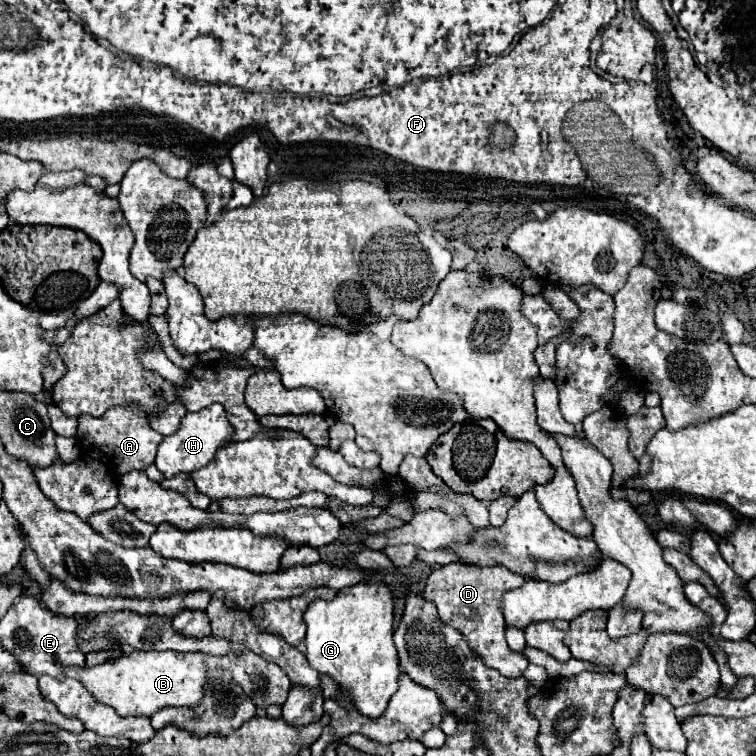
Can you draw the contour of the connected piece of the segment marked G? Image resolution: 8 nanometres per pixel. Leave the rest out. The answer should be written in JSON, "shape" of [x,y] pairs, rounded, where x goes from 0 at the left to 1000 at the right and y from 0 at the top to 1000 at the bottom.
{"shape":[[[503,771],[466,774],[460,779],[452,779],[450,787],[444,787],[444,792],[439,795],[418,792],[407,800],[407,808],[402,811],[402,821],[407,829],[402,853],[405,853],[405,872],[410,882],[426,893],[439,896],[452,911],[458,911],[463,917],[466,933],[489,951],[500,951],[511,940],[513,927],[526,909],[529,880],[526,880],[521,848],[519,848],[519,837],[521,837],[519,813],[521,813],[519,784],[511,774],[503,774]]]}

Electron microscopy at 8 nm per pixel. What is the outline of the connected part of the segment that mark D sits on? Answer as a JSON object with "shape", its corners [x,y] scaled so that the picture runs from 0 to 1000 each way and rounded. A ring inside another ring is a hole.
{"shape":[[[593,745],[569,758],[558,787],[577,798],[582,819],[603,829],[619,845],[622,856],[640,872],[640,877],[646,877],[646,882],[653,882],[664,893],[683,898],[696,888],[698,872],[690,864],[675,861],[669,853],[669,845],[667,845],[669,824],[667,824],[667,816],[661,813],[661,792],[667,782],[690,776],[693,769],[696,766],[690,761],[672,755],[667,747],[635,750],[635,747]]]}

